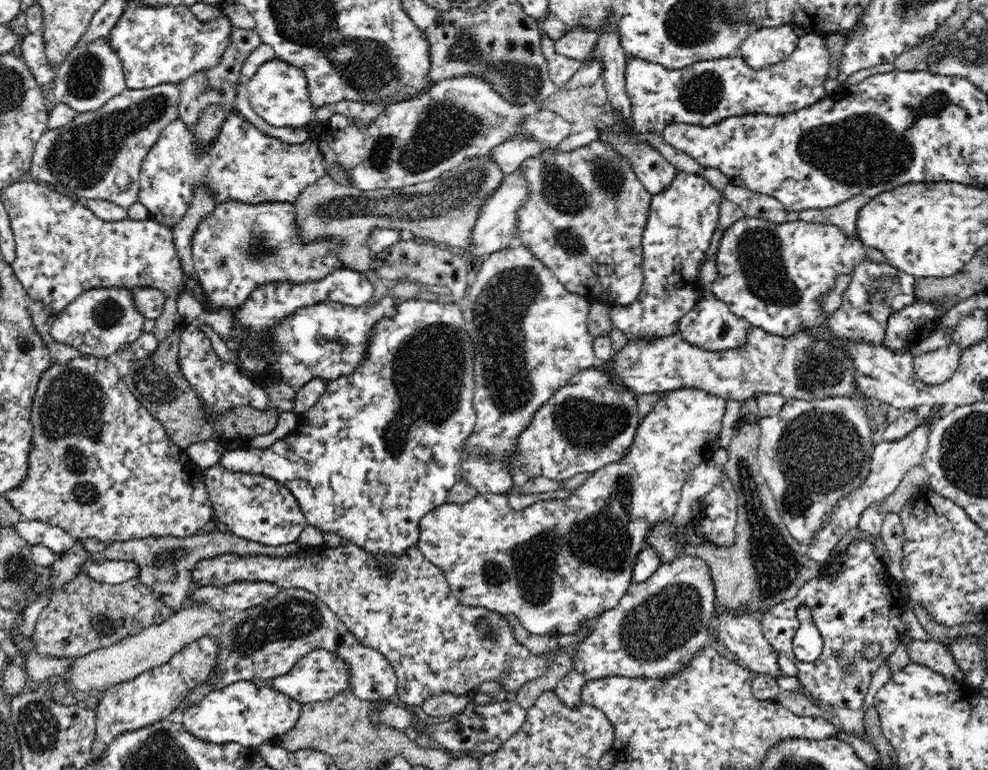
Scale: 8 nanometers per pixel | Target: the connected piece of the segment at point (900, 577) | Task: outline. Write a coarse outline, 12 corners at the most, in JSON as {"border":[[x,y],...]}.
{"border":[[886,513],[881,538],[891,563],[887,570],[904,582],[903,528],[898,513]]}

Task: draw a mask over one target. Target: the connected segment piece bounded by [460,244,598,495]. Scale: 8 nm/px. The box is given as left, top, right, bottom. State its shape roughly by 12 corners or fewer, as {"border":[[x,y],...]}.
{"border":[[523,244],[485,257],[463,320],[461,478],[514,485],[538,408],[598,360],[591,303]]}

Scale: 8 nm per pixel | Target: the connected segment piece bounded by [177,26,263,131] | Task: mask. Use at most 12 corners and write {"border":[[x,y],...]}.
{"border":[[232,26],[214,68],[177,84],[179,119],[190,131],[212,104],[236,110],[236,86],[255,29]]}

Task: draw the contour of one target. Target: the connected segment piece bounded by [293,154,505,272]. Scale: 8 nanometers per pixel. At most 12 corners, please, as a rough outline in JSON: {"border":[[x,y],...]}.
{"border":[[490,154],[447,176],[361,191],[322,176],[293,202],[299,237],[341,239],[370,270],[375,228],[472,244],[504,176]]}

